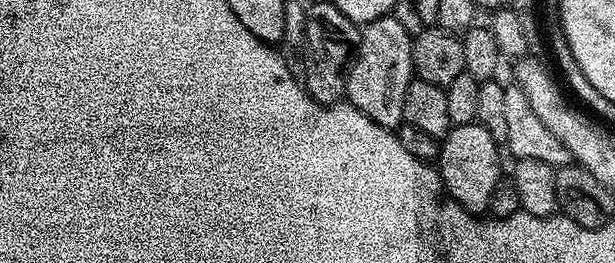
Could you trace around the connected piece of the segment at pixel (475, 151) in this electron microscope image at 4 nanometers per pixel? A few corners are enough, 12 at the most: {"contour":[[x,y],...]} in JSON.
{"contour":[[481,123],[444,135],[438,174],[467,211],[488,211],[501,148]]}

